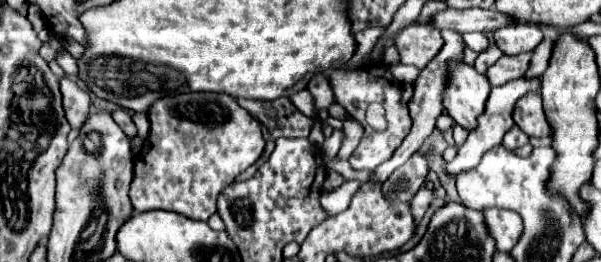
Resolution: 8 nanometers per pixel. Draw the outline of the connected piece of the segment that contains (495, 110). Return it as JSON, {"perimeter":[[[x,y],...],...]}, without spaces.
{"perimeter":[[[519,78],[519,80],[507,82],[507,84],[499,86],[499,88],[493,88],[493,90],[491,90],[491,96],[489,96],[489,100],[487,100],[487,106],[485,106],[483,116],[479,116],[479,126],[477,126],[477,130],[473,130],[473,132],[469,134],[467,142],[457,150],[457,158],[455,158],[453,162],[449,162],[445,170],[447,170],[449,174],[455,174],[455,176],[457,176],[457,174],[461,174],[461,172],[467,172],[467,170],[475,168],[475,166],[479,164],[481,156],[483,156],[487,150],[499,146],[499,144],[501,144],[501,138],[505,136],[505,132],[515,126],[515,122],[513,122],[513,118],[511,118],[511,112],[513,112],[515,102],[517,102],[521,96],[525,96],[527,92],[539,92],[539,84],[541,84],[539,78]]]}

